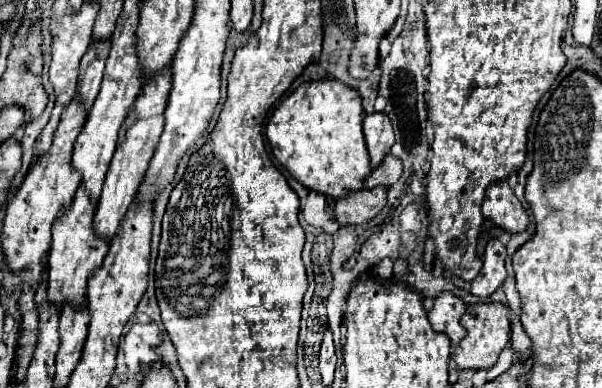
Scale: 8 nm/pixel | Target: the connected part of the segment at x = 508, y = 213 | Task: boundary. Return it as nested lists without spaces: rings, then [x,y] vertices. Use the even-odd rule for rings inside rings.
[[[496,182],[486,190],[482,216],[496,228],[502,228],[510,234],[518,234],[528,228],[528,214],[510,190],[508,182]]]

